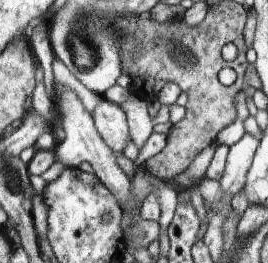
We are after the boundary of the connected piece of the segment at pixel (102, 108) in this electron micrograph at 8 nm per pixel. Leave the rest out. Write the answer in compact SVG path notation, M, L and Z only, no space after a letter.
M101 96L94 108L93 117L106 144L109 144L115 153L125 153L132 136L130 136L130 126L128 126L126 114L119 104Z

